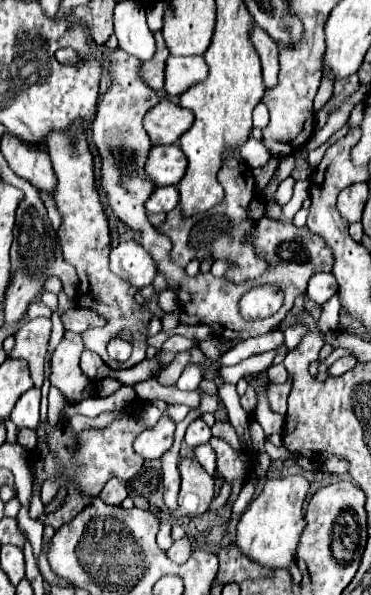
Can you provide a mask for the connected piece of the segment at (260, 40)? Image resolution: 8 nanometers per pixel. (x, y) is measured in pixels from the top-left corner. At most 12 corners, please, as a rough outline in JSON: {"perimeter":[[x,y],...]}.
{"perimeter":[[258,25],[252,41],[262,61],[264,85],[278,83],[278,47]]}

